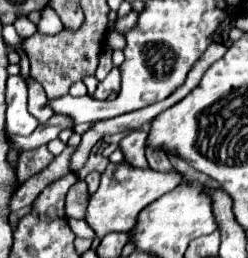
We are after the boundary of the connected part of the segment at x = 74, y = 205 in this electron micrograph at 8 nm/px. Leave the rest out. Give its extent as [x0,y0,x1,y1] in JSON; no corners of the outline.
[65,180,89,218]

